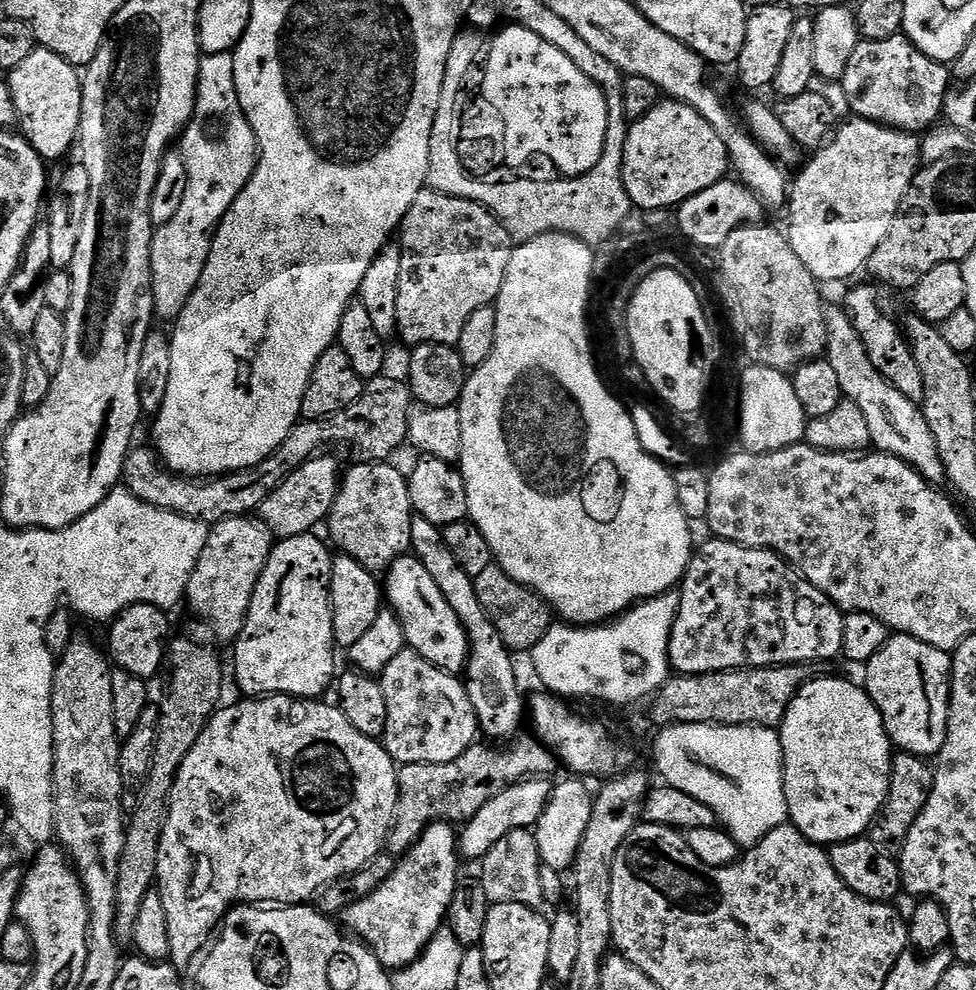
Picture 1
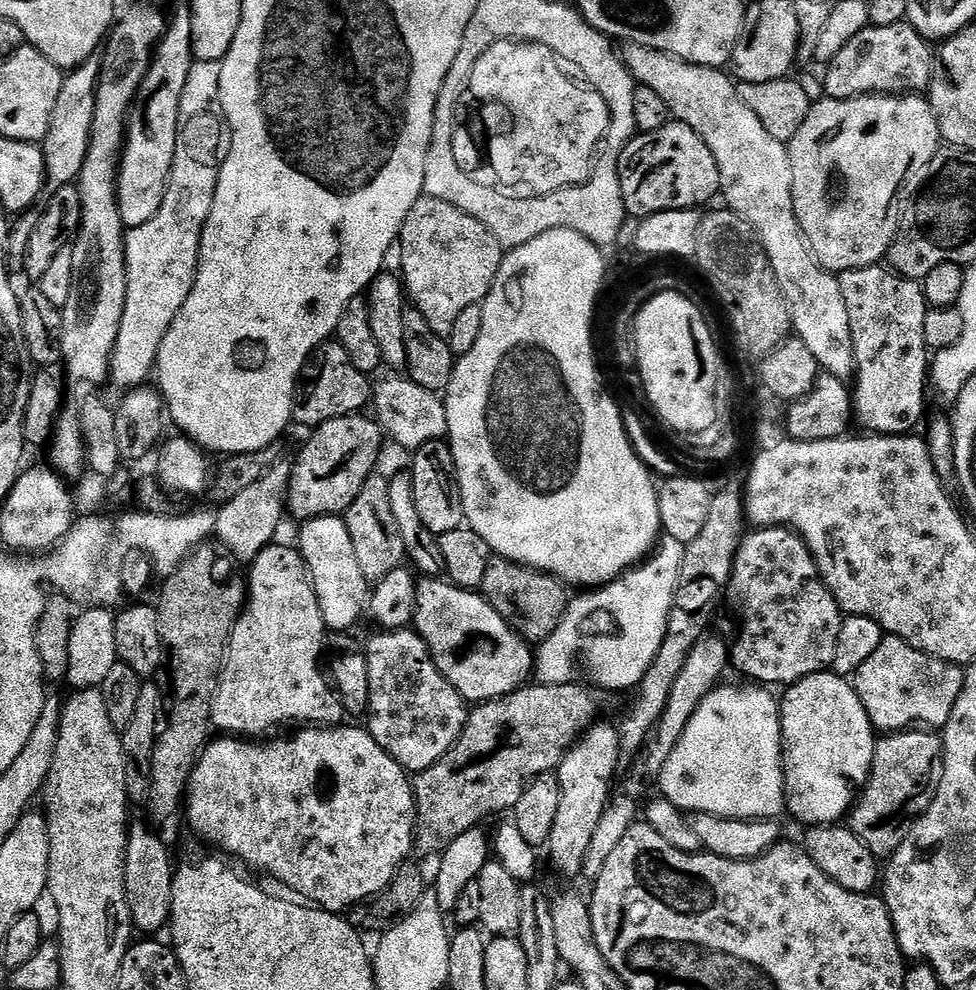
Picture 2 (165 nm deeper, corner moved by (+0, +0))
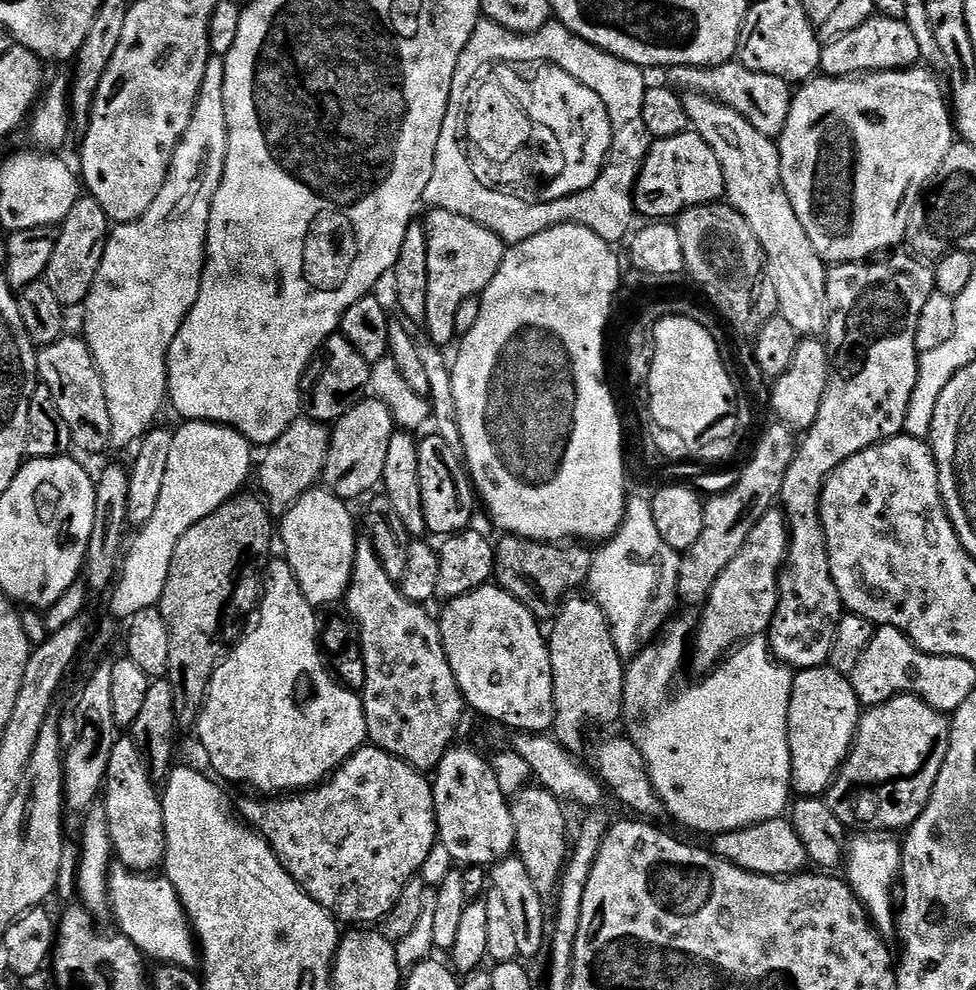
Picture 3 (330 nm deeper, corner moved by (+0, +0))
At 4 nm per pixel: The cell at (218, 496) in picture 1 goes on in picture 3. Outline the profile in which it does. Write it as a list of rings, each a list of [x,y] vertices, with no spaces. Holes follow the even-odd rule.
[[[65,334],[58,342],[45,344],[36,354],[36,374],[39,383],[44,384],[50,390],[54,403],[70,429],[72,447],[80,452],[104,452],[109,451],[112,442],[112,423],[110,422],[110,410],[106,407],[106,386],[102,386],[102,374],[94,362],[94,354],[90,346],[79,336]]]

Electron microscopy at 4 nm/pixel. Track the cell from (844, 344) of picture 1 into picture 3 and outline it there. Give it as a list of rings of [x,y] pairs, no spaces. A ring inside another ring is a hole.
[[[699,92],[687,93],[687,95],[684,96],[684,105],[686,106],[686,114],[688,115],[691,131],[697,132],[697,134],[706,142],[706,146],[710,146],[710,150],[714,150],[714,154],[718,154],[718,162],[722,166],[722,174],[724,175],[724,190],[727,203],[731,204],[736,211],[740,212],[742,218],[746,218],[746,222],[750,222],[750,230],[754,230],[754,234],[762,246],[768,270],[768,277],[774,286],[774,294],[778,294],[778,314],[782,318],[786,318],[786,322],[790,322],[790,326],[794,326],[794,330],[802,338],[823,337],[828,327],[828,303],[826,302],[826,278],[828,277],[828,268],[826,267],[826,261],[818,254],[818,250],[814,250],[814,242],[810,242],[806,230],[802,230],[802,222],[798,222],[798,214],[794,214],[794,206],[790,206],[790,198],[786,198],[786,190],[782,186],[780,149],[777,141],[766,134],[758,134],[758,130],[754,130],[754,126],[750,126],[750,122],[746,122],[746,118],[742,118],[742,114],[730,110],[730,106],[720,104],[717,100],[712,100],[709,96],[702,96]]]

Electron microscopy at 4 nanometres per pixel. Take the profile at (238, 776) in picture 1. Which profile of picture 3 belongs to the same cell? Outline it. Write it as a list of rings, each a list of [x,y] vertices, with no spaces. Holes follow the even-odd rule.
[[[375,746],[359,748],[324,783],[317,784],[314,788],[295,794],[284,794],[279,798],[256,799],[260,800],[244,800],[241,802],[240,812],[238,808],[239,819],[243,820],[249,828],[259,832],[267,840],[273,852],[276,853],[276,857],[280,860],[281,866],[292,875],[294,882],[298,882],[300,889],[309,898],[321,904],[337,921],[343,922],[345,925],[348,923],[348,926],[372,926],[383,920],[386,914],[390,914],[390,910],[394,910],[402,890],[407,886],[408,881],[419,873],[422,862],[426,862],[426,854],[430,854],[430,850],[438,842],[432,780],[425,773],[417,772],[415,768],[410,767],[404,760],[399,760],[398,757],[392,756],[389,752],[384,752],[381,748]]]

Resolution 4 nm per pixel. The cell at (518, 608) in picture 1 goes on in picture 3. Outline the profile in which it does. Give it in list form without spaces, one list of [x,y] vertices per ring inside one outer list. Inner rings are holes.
[[[501,535],[495,541],[496,570],[494,580],[499,587],[506,589],[530,614],[534,614],[541,622],[548,622],[560,611],[560,605],[577,591],[579,586],[587,585],[593,553],[587,552],[585,545],[580,542],[545,542],[543,540],[527,540],[521,536]]]

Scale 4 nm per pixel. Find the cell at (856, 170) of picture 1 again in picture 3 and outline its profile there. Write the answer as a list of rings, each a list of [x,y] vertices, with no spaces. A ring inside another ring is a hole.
[[[913,66],[899,68],[893,72],[866,72],[863,76],[834,78],[833,76],[821,75],[819,78],[813,78],[795,89],[790,106],[790,118],[786,118],[786,130],[782,130],[782,134],[778,137],[782,186],[786,190],[786,198],[790,198],[790,206],[794,206],[794,214],[798,214],[798,222],[802,222],[802,230],[806,230],[810,242],[814,242],[814,250],[818,250],[818,254],[829,265],[864,262],[877,254],[887,253],[892,250],[887,250],[887,248],[892,248],[895,244],[903,245],[906,226],[910,222],[910,210],[920,199],[920,193],[927,188],[929,182],[934,178],[938,166],[942,166],[946,154],[950,154],[954,143],[954,125],[950,104],[946,99],[946,92],[941,81],[939,84],[927,70],[929,71],[924,66]]]

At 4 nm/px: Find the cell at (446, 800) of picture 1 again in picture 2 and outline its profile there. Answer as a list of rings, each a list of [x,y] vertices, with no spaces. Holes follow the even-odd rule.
[[[573,682],[570,684],[542,684],[535,683],[534,686],[530,684],[521,685],[516,691],[512,692],[508,696],[503,696],[501,700],[485,700],[477,703],[475,707],[469,711],[468,721],[466,726],[462,730],[462,734],[458,738],[458,742],[443,756],[438,762],[434,762],[434,766],[430,766],[426,770],[415,773],[411,777],[412,782],[412,793],[416,799],[416,839],[414,841],[414,848],[417,853],[421,852],[424,856],[432,856],[432,858],[439,857],[441,852],[447,850],[450,846],[450,842],[454,842],[454,838],[458,838],[462,834],[466,834],[471,828],[477,827],[487,816],[492,816],[495,812],[506,813],[512,810],[528,785],[532,783],[536,776],[546,774],[547,772],[555,773],[559,769],[562,758],[572,748],[573,744],[592,727],[593,724],[597,723],[598,716],[596,712],[600,712],[608,704],[610,699],[609,693],[604,690],[597,690],[595,687],[589,686],[590,688],[580,684],[581,682]]]

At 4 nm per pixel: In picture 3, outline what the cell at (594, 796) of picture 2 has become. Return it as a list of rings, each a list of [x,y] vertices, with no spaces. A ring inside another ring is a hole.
[[[573,594],[560,605],[560,611],[551,621],[552,633],[547,633],[550,666],[554,678],[554,702],[556,703],[556,719],[554,721],[554,737],[562,747],[571,753],[579,753],[584,744],[584,731],[591,724],[612,724],[624,715],[624,669],[625,657],[618,654],[614,646],[614,638],[610,634],[610,626],[606,622],[606,614],[592,600],[591,595]]]

